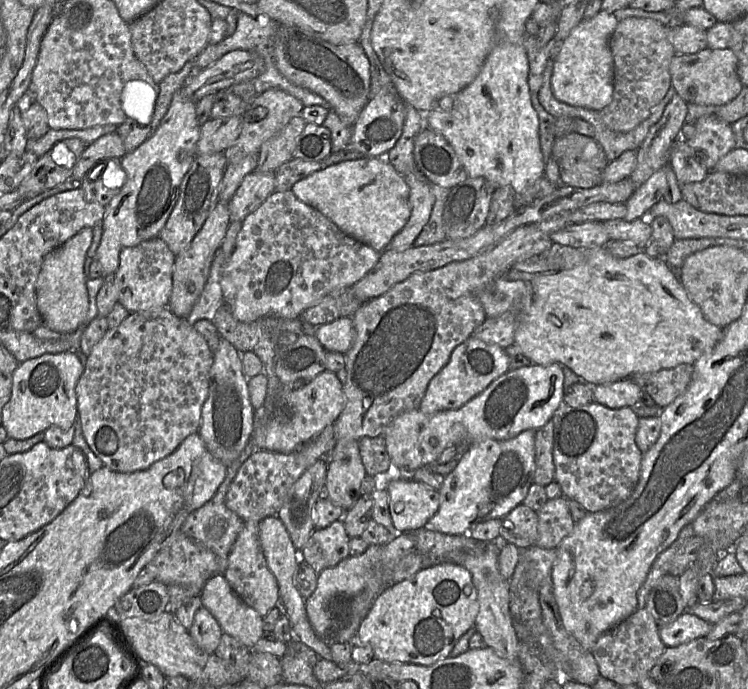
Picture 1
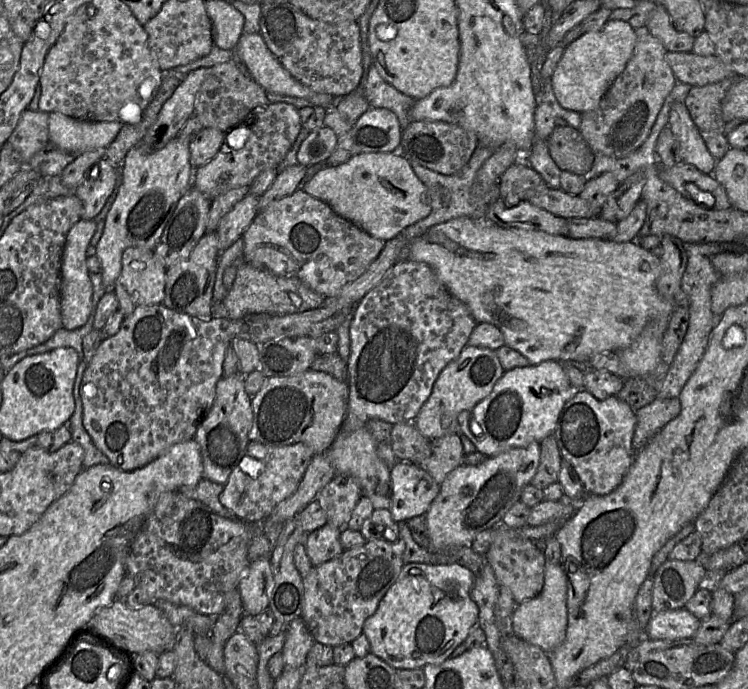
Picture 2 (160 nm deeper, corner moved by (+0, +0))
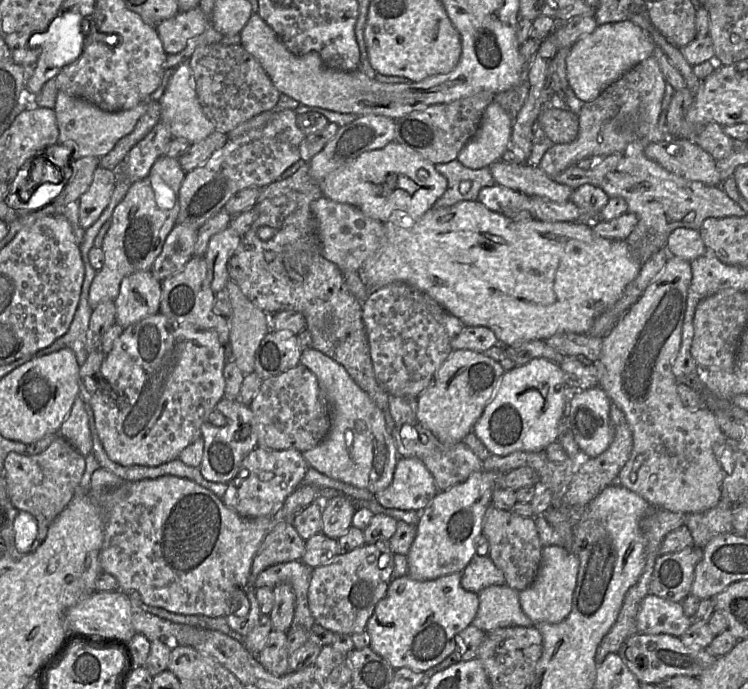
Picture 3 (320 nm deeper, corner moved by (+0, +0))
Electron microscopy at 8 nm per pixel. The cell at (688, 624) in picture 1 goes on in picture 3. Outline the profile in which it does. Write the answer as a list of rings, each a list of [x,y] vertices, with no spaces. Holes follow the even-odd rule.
[[[651,593],[642,600],[637,615],[637,631],[643,634],[669,634],[680,638],[693,623],[693,618],[685,615],[682,604],[665,600]]]

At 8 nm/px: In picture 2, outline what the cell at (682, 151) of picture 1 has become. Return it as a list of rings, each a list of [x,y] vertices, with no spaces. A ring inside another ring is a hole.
[[[684,102],[672,105],[668,126],[676,139],[678,162],[692,164],[700,171],[712,174],[717,159],[709,152]]]

